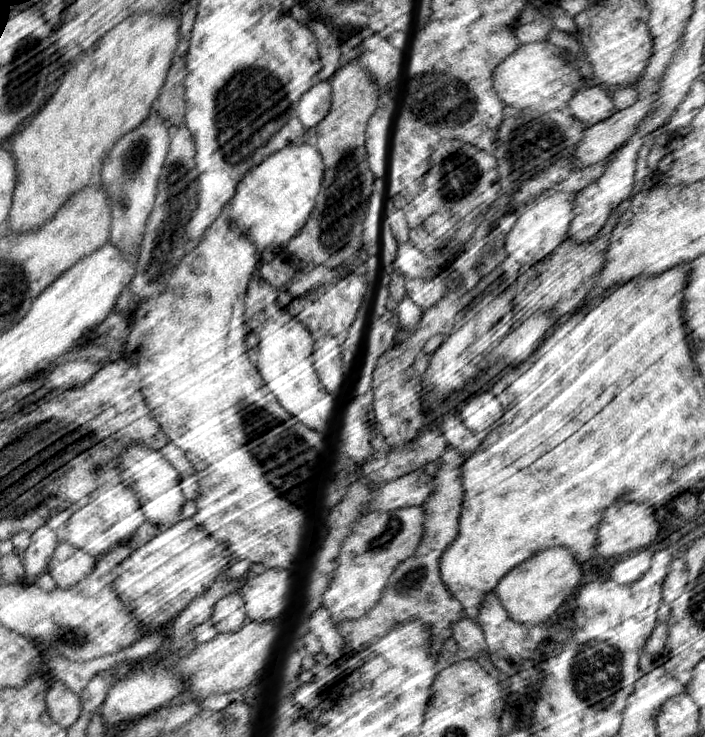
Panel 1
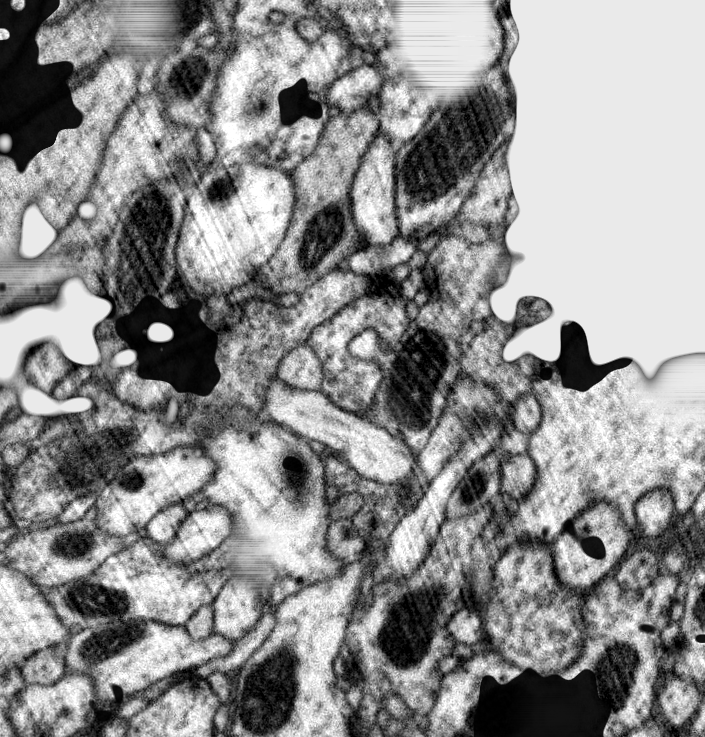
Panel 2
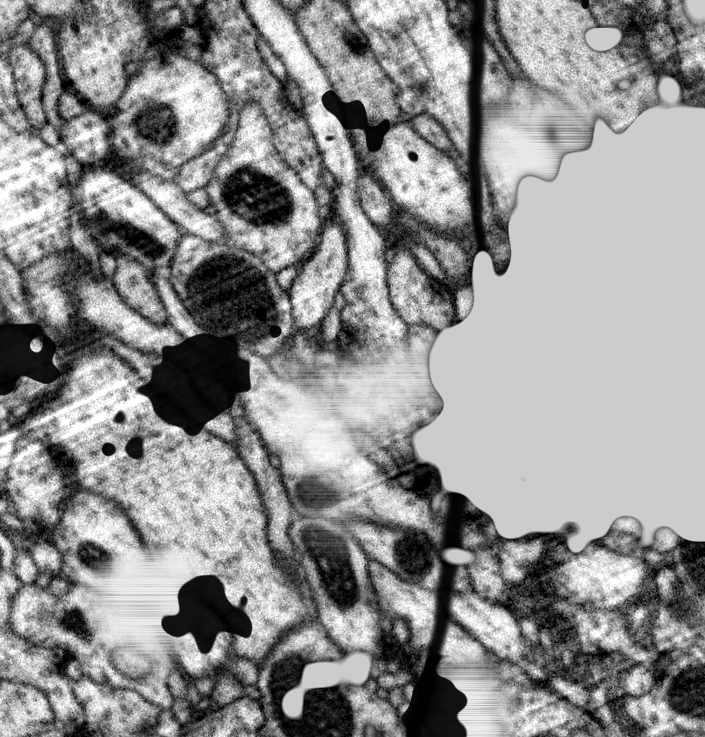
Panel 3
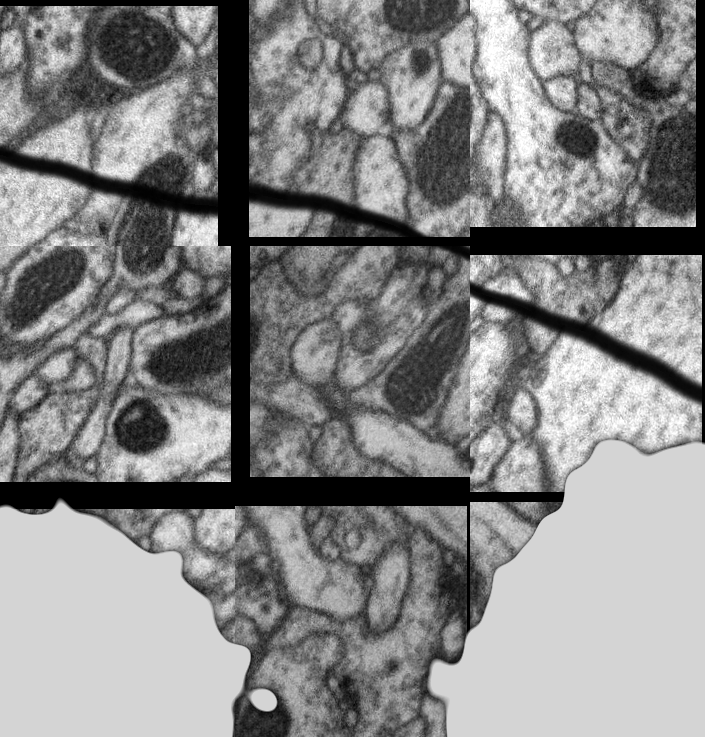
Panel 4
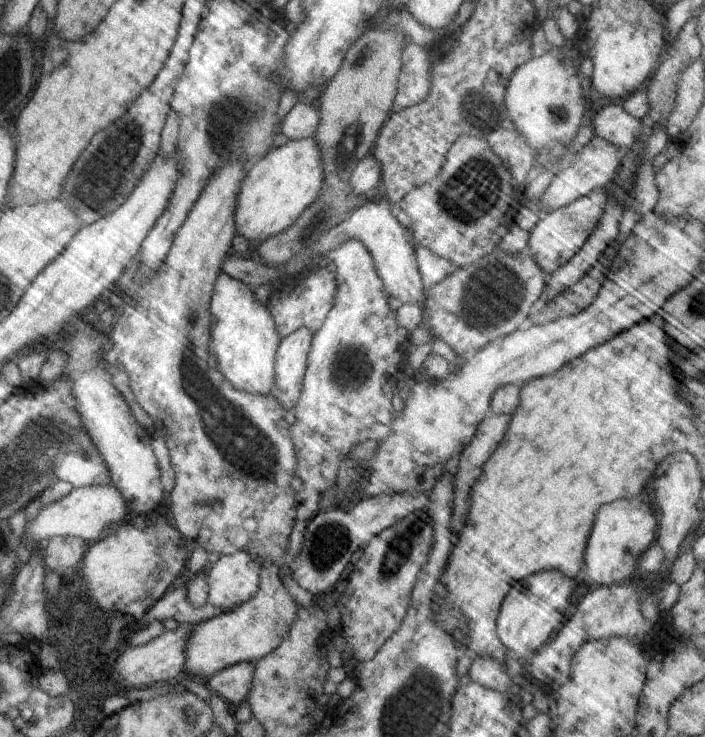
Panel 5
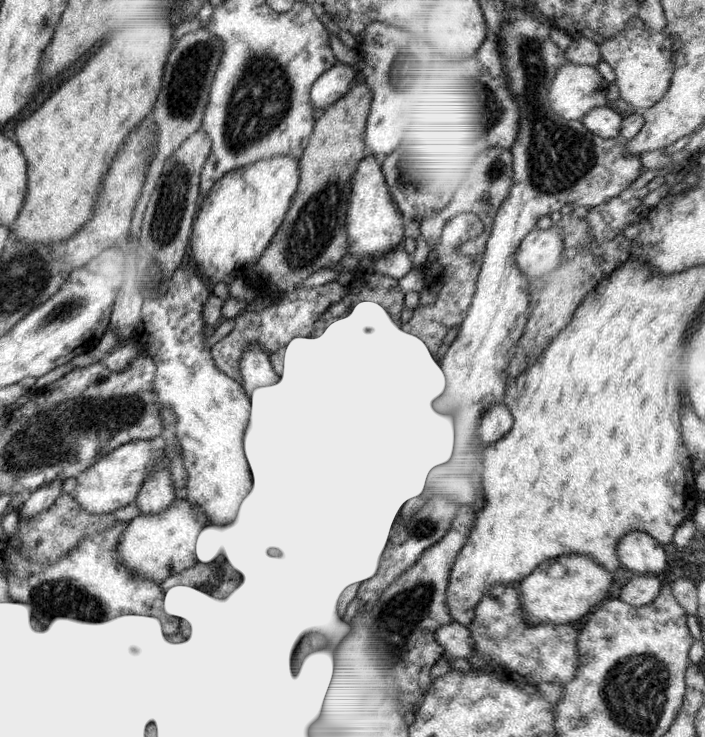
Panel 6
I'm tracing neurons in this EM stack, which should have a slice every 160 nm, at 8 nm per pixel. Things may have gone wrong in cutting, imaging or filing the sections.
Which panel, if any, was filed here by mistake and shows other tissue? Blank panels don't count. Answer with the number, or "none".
none

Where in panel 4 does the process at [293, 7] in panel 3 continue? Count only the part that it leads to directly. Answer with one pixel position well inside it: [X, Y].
[469, 53]

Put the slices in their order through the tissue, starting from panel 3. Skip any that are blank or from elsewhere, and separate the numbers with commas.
3, 5, 1, 6, 2, 4

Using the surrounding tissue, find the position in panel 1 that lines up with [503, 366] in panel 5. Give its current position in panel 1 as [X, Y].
[485, 368]

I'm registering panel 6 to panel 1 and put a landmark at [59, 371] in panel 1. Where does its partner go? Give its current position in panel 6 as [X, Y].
[78, 353]

